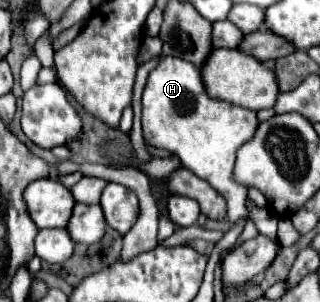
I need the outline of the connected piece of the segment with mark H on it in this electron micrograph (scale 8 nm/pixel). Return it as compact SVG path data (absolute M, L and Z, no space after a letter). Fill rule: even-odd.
M164 57L150 73L142 93L142 129L146 145L174 153L186 169L206 179L226 197L226 219L230 225L248 215L244 205L248 187L234 179L234 161L236 151L248 143L258 129L256 111L210 97L202 81L202 71L194 63L180 57Z

